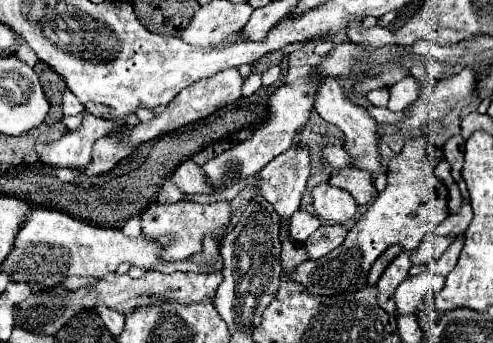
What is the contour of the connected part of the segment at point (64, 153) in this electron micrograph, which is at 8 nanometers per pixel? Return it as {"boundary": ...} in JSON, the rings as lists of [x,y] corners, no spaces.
{"boundary":[[[84,111],[78,129],[66,131],[54,143],[36,143],[36,153],[40,161],[50,167],[86,167],[90,163],[92,145],[96,139],[106,135],[124,135],[126,129],[126,125],[118,127],[108,119],[100,119]]]}

